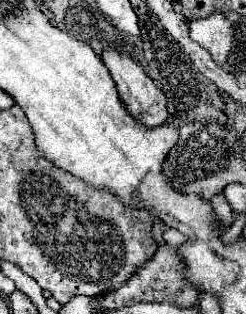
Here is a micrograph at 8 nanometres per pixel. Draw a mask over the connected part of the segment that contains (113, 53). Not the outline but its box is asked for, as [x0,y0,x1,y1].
[102,48,168,128]

